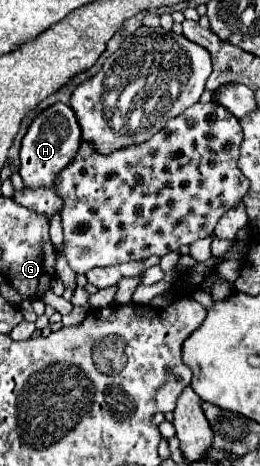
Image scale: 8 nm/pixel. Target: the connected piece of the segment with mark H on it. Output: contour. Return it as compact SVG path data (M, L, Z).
M55 103L47 107L29 127L27 135L21 141L21 179L27 189L53 187L59 171L67 167L81 145L81 129L77 125L75 113L65 103Z

